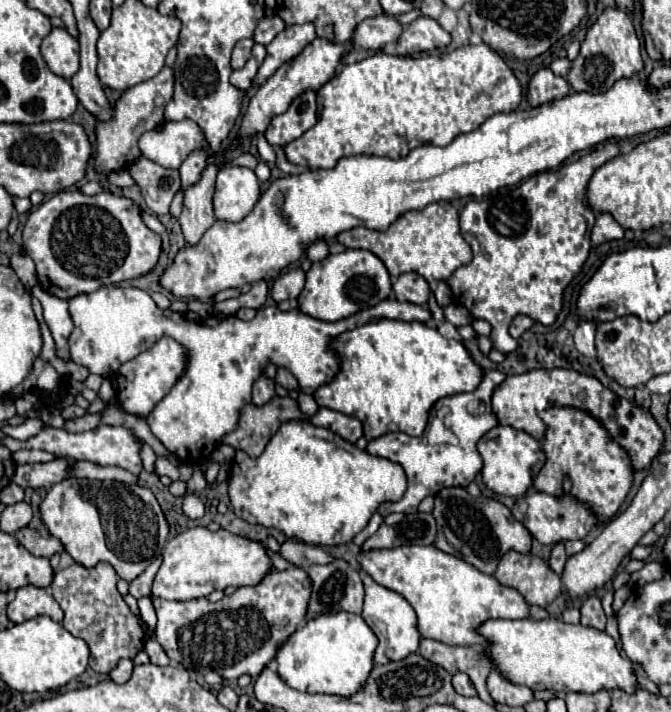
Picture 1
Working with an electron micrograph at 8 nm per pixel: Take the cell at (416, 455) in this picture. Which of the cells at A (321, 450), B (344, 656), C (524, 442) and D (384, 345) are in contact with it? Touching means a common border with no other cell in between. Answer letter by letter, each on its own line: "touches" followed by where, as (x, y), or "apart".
A: touches (402, 469)
B: apart
C: touches (478, 448)
D: touches (466, 391)

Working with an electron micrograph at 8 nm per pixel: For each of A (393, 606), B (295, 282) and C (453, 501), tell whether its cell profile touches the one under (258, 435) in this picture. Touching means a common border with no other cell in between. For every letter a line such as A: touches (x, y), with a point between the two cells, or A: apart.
A: apart
B: apart
C: apart

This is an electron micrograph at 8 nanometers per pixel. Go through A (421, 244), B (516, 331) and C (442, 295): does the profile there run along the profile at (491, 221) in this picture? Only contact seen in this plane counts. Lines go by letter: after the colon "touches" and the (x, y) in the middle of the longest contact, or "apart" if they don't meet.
A: touches (466, 243)
B: touches (513, 319)
C: touches (450, 290)

